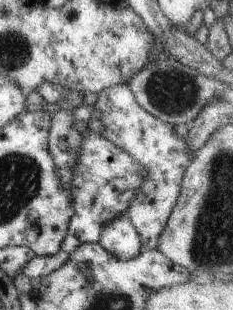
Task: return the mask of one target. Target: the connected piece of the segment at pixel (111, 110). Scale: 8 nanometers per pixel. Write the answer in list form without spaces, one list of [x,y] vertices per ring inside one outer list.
[[[127,84],[103,89],[98,94],[94,103],[93,119],[98,119],[102,124],[101,136],[105,140],[128,152],[147,169],[144,183],[137,190],[126,214],[137,229],[143,247],[157,249],[158,236],[178,201],[185,169],[192,161],[187,141],[174,133],[174,126],[160,121],[142,109]]]

